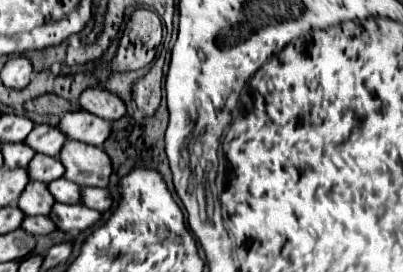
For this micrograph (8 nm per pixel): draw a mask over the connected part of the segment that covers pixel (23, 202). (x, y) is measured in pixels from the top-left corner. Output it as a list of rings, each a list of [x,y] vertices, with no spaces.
[[[30,182],[20,194],[18,208],[24,216],[46,216],[54,204],[54,198],[46,192],[46,184]]]

